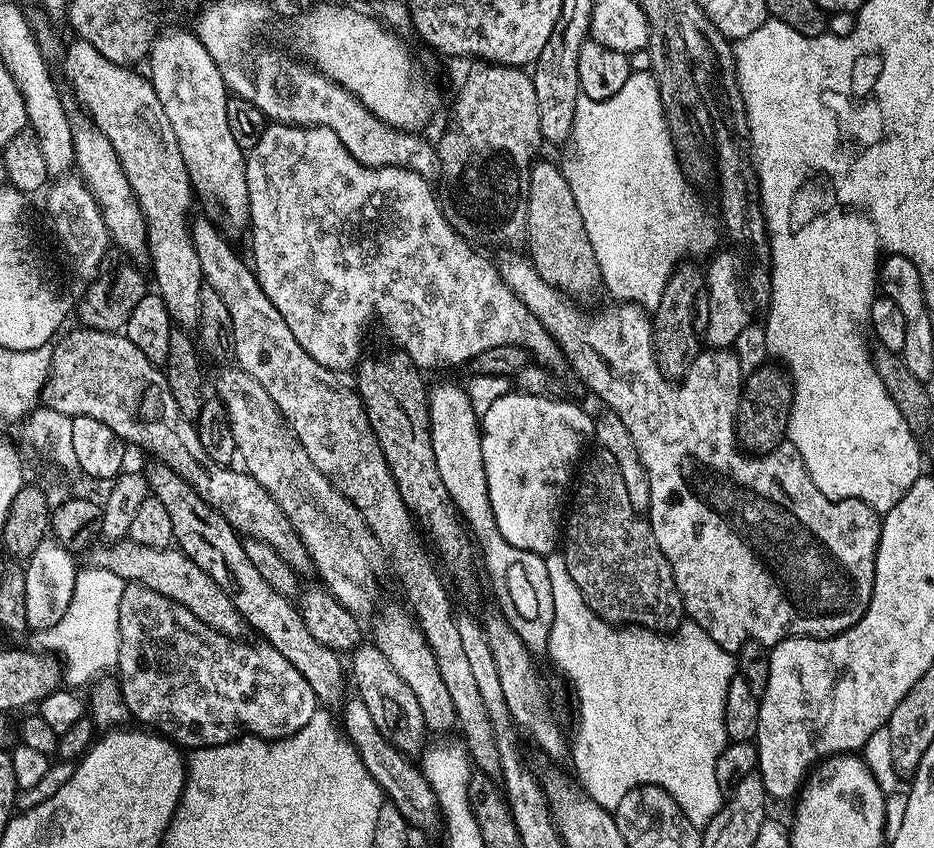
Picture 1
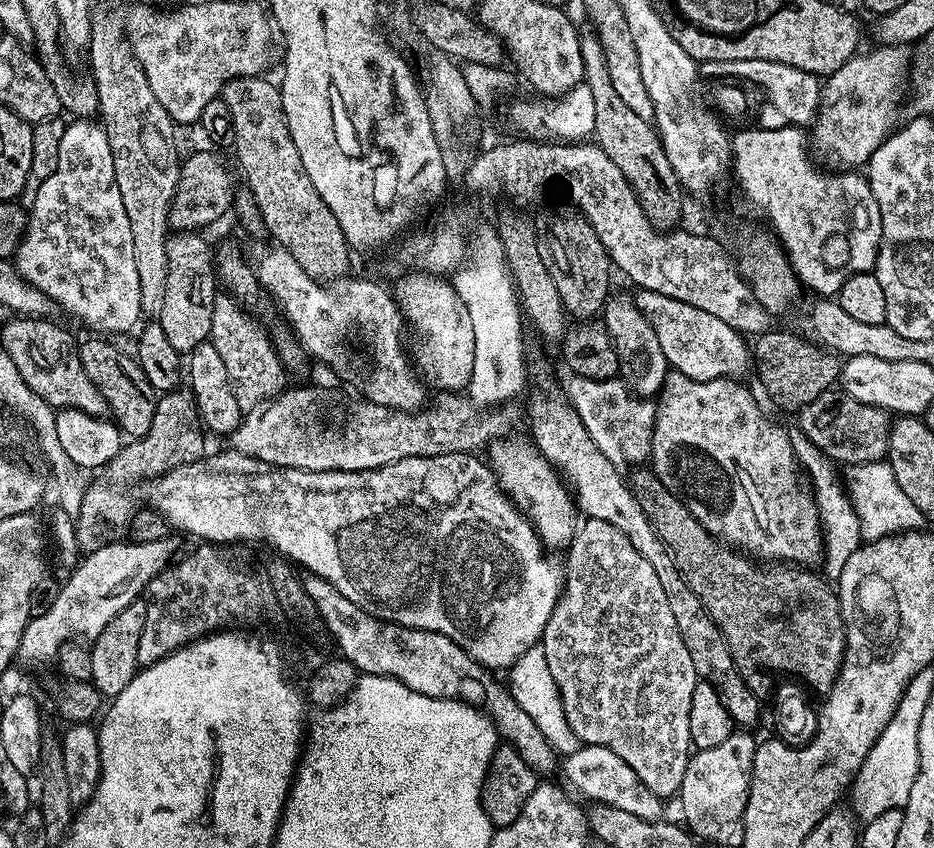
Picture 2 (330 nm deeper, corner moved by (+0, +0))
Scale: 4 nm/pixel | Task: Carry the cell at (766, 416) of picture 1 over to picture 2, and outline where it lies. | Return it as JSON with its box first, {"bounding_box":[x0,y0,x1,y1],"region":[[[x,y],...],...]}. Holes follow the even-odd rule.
{"bounding_box":[754,330,842,414],"region":[[[769,330],[755,337],[756,344],[754,340],[754,372],[760,375],[761,386],[778,407],[792,414],[799,413],[801,408],[814,402],[818,394],[829,391],[839,381],[842,367],[841,357],[837,353],[800,336]]]}

